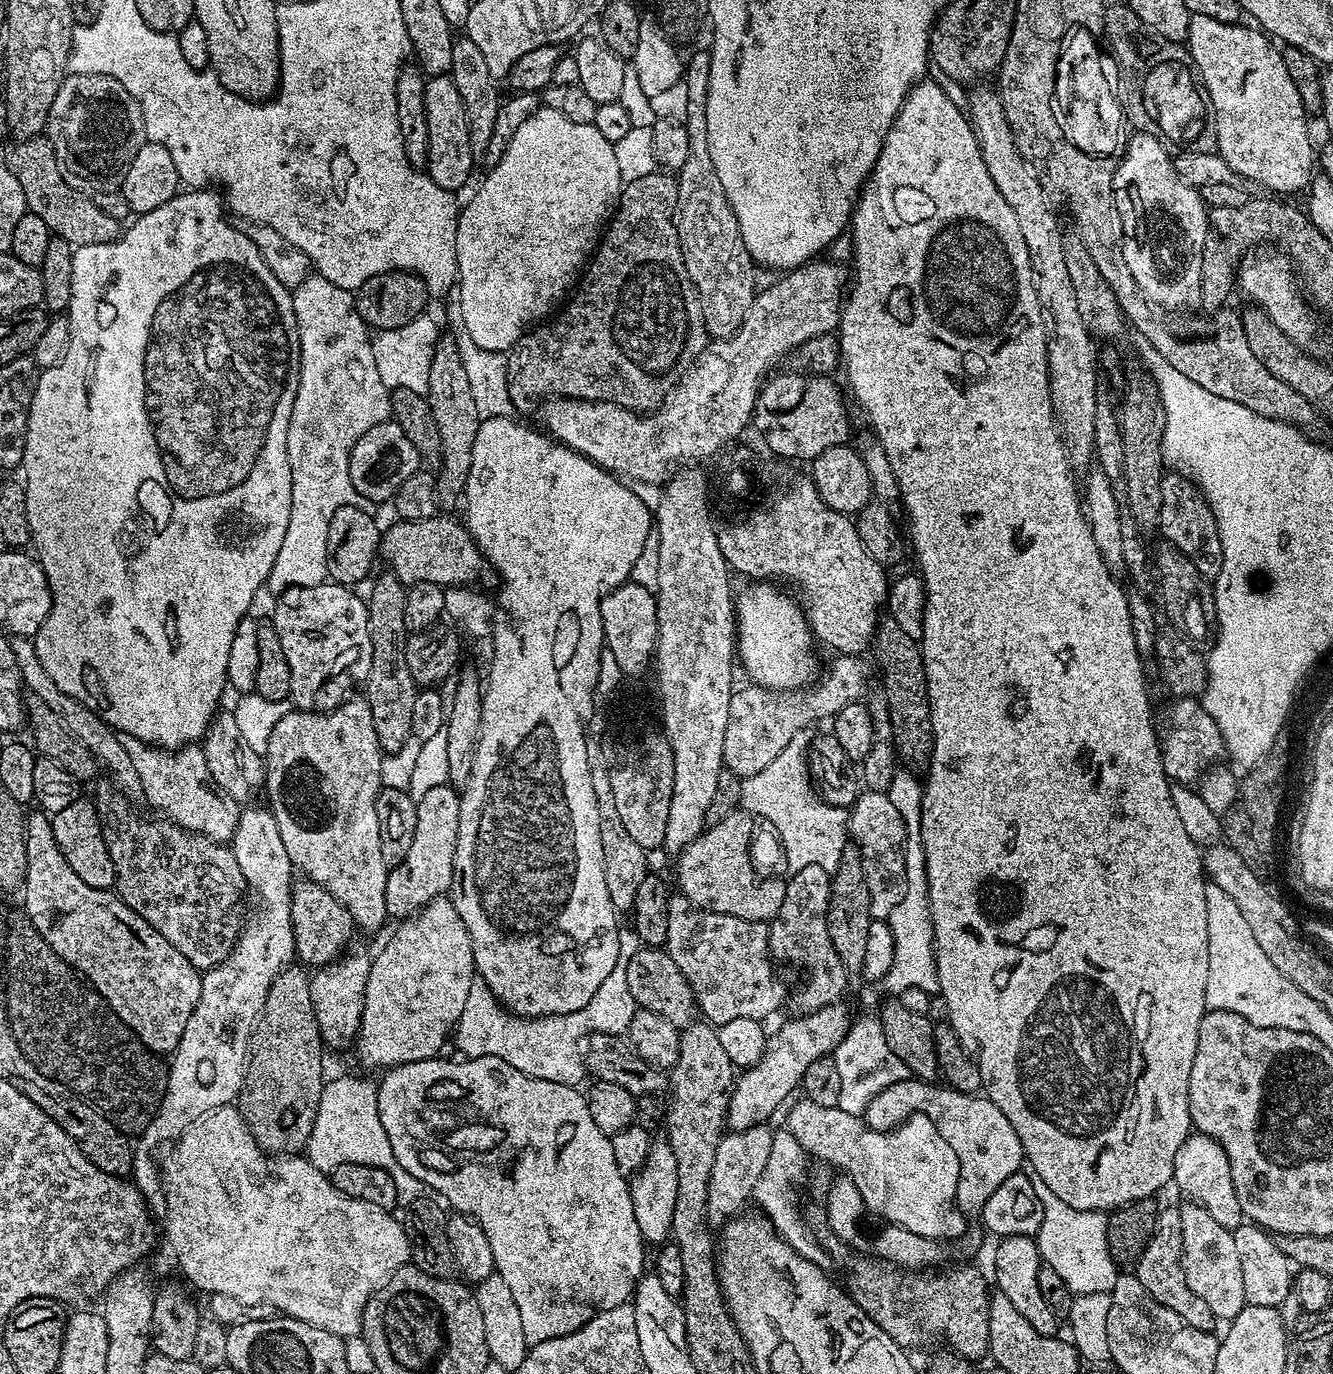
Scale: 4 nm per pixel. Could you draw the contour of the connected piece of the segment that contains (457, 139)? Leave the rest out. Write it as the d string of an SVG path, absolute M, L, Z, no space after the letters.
M449 75L431 77L425 83L424 89L426 90L426 126L430 126L426 174L434 182L438 182L438 186L444 188L448 184L453 184L457 190L463 189L468 175L472 172L474 155L470 148L462 97Z

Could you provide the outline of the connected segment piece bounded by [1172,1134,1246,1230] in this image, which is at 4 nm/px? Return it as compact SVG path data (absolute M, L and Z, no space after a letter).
M1190 1134L1186 1142L1178 1146L1178 1154L1174 1154L1172 1180L1188 1195L1185 1197L1204 1208L1218 1226L1235 1230L1239 1224L1245 1223L1242 1202L1238 1202L1238 1194L1234 1190L1234 1178L1230 1178L1230 1158L1226 1158L1226 1150L1222 1150L1214 1138Z

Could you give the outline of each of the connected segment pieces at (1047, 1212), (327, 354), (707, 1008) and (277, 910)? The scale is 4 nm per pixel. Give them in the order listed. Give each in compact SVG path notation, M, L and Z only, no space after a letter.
M1032 1169L1027 1171L1034 1190L1043 1204L1042 1226L1036 1235L1041 1261L1055 1268L1073 1295L1111 1293L1120 1275L1109 1253L1107 1215L1102 1212L1074 1210L1063 1202Z
M310 274L299 286L291 289L294 302L294 318L298 326L300 343L300 385L294 394L294 410L290 414L290 430L286 430L286 454L290 458L292 475L292 501L290 502L290 526L286 526L286 539L274 558L272 572L268 576L267 591L279 594L288 588L318 586L329 579L326 566L326 530L330 530L330 518L338 506L357 504L362 510L372 512L373 501L367 500L354 486L350 478L350 454L352 447L370 430L392 420L390 389L378 378L378 366L374 362L370 329L356 309L356 296L334 286L318 274Z
M672 894L668 897L668 917L670 923L666 930L666 951L670 954L670 958L674 958L674 966L678 966L678 970L682 970L682 974L686 974L686 982L690 982L692 993L696 995L696 1003L699 1011L702 1013L703 1019L713 1026L719 1026L726 1022L733 1021L734 1018L754 1018L763 1021L766 1016L772 1016L780 1007L785 1007L786 992L784 996L784 984L776 977L777 965L774 963L772 948L768 944L769 925L762 921L747 921L743 918L731 916L730 914L714 913L709 909L698 908L681 894Z
M248 806L241 811L238 826L230 841L234 858L238 858L238 866L242 866L244 883L250 893L250 904L252 900L252 913L243 921L240 937L236 939L236 945L228 957L218 966L209 968L203 973L200 1001L194 1014L190 1014L190 1022L186 1022L182 1042L176 1047L176 1051L171 1053L172 1065L169 1063L166 1068L168 1081L166 1094L162 1098L162 1106L158 1114L154 1114L150 1126L146 1126L146 1130L140 1133L138 1143L132 1153L131 1183L135 1184L136 1189L144 1196L148 1211L153 1214L165 1211L166 1194L162 1168L157 1157L156 1160L152 1157L152 1151L159 1144L171 1145L191 1124L198 1122L198 1118L202 1118L207 1112L213 1112L222 1106L232 1104L239 1097L244 1081L246 1061L250 1055L250 1041L256 1021L260 1019L262 1006L266 1002L266 994L270 994L270 986L274 978L278 978L282 969L289 967L296 956L294 930L290 918L290 898L294 883L294 869L290 862L290 854L286 854L286 846L282 846L282 834L278 834L278 822L272 816L271 811L264 806L252 807L256 806Z

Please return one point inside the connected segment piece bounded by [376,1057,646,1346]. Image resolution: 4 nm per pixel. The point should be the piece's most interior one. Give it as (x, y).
(521, 1156)

